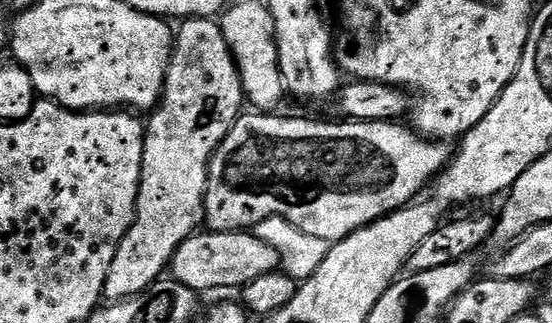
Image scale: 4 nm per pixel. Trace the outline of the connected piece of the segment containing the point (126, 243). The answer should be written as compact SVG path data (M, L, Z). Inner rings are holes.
M211 18L184 19L175 30L173 59L169 61L169 68L165 77L165 90L161 94L161 101L157 103L155 109L148 115L147 121L145 122L145 143L143 144L143 164L141 165L141 179L139 180L139 192L137 193L137 207L133 213L131 228L127 232L127 236L123 236L123 240L119 244L119 252L115 252L115 260L111 260L111 272L107 272L104 297L109 302L121 302L124 298L142 294L144 290L153 286L164 275L161 273L164 270L166 273L170 269L177 249L188 238L193 237L194 234L202 229L205 220L205 193L207 192L207 180L209 179L209 162L213 159L215 151L223 144L223 140L231 132L231 128L235 125L237 119L241 117L246 102L245 89L241 83L237 62L233 59L233 53L223 36L220 25Z

